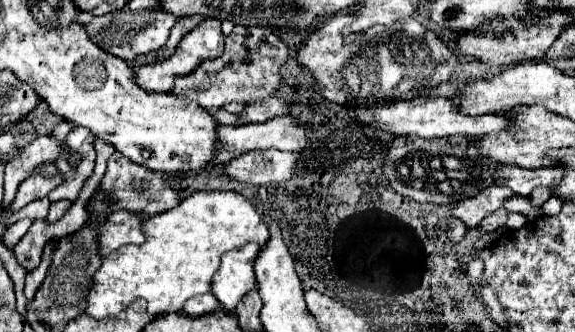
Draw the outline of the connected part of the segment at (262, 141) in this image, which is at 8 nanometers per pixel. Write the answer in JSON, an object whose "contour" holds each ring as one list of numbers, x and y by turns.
{"contour":[[275,117,265,123,255,125,239,125,239,127,219,127,219,163,229,163,233,157,239,157,241,153,247,153,251,149,279,149,279,151,299,151,307,145,307,125,295,121,295,117]]}

